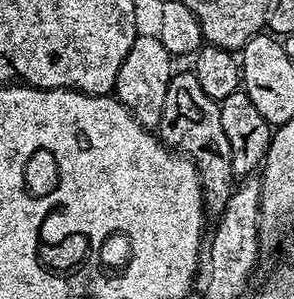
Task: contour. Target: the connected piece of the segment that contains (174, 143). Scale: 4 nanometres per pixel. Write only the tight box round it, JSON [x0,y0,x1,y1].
[157,69,237,213]

